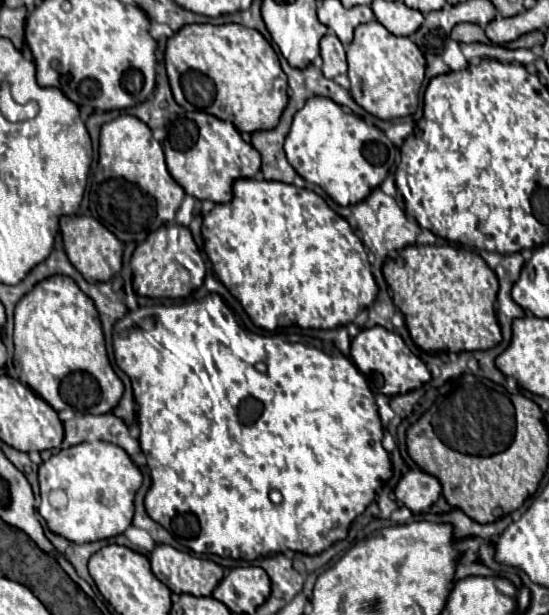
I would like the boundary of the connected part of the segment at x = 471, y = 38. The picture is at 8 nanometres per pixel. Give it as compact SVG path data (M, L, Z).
M459 23L451 31L451 39L459 43L489 43L485 31L473 23Z

